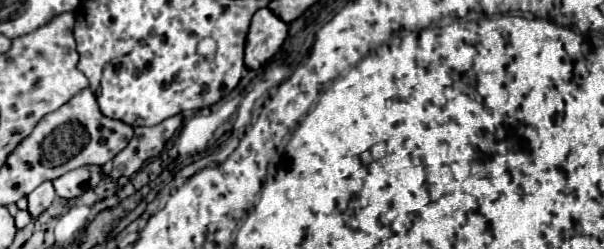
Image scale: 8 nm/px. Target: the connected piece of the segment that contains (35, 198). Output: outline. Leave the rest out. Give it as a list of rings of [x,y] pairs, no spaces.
[[[45,181],[41,183],[33,193],[27,195],[27,201],[29,201],[29,213],[31,217],[37,217],[41,215],[49,205],[51,201],[55,199],[55,189],[53,189],[53,183],[51,181]]]

